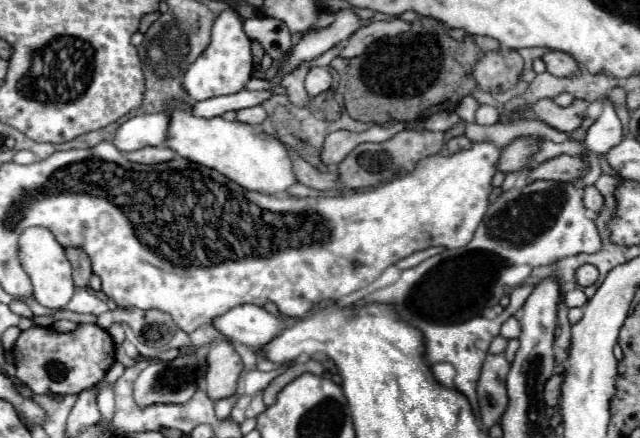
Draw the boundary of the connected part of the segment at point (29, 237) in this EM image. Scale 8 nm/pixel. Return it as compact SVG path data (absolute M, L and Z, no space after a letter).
M29 227L19 235L19 263L33 285L33 297L49 309L63 309L73 295L71 263L65 257L63 247L57 243L53 233L43 227Z

